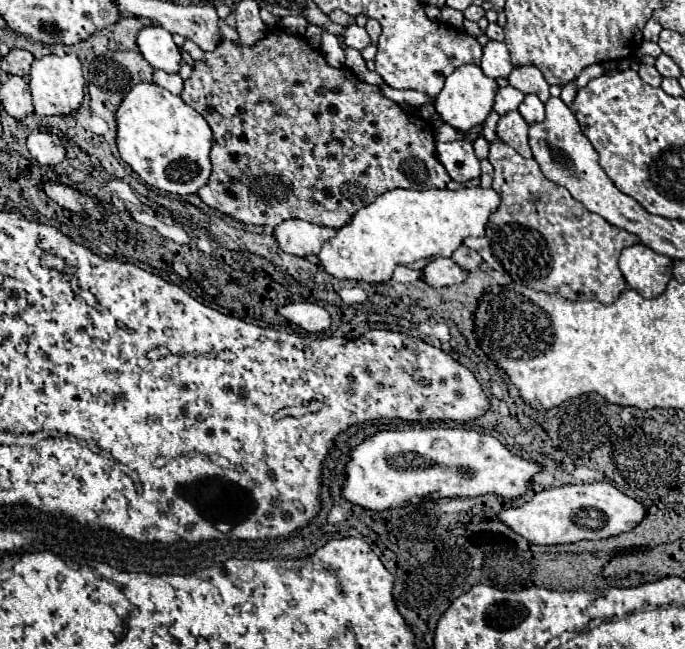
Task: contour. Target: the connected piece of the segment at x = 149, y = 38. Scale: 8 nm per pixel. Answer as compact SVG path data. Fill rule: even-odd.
M146 26L138 32L136 44L152 68L160 68L166 72L178 72L180 50L174 44L172 34L168 30L160 26Z

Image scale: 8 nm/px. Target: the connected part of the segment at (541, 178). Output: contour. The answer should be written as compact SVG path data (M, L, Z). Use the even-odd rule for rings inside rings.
M494 140L490 144L490 164L494 166L492 188L502 194L502 204L498 212L490 216L486 234L482 238L466 238L464 244L476 250L492 270L508 274L516 284L554 292L568 300L598 300L602 304L612 304L612 300L616 300L616 296L620 296L628 286L618 268L618 256L622 248L636 244L638 238L626 230L610 226L602 216L588 212L566 188L550 182L534 158L522 158L502 140Z

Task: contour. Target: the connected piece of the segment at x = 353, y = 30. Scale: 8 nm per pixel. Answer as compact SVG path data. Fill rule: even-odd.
M350 24L346 28L346 34L344 34L344 44L352 46L352 48L358 48L358 50L364 50L366 46L372 44L372 40L368 40L366 28L362 28L358 24Z

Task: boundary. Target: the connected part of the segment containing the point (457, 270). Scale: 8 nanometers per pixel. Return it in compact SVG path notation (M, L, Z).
M436 258L422 272L424 272L422 278L434 288L462 284L464 276L468 276L468 270L458 266L452 258Z

